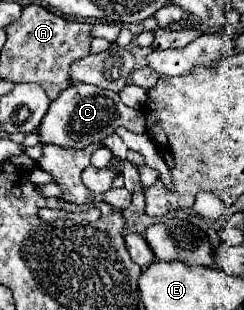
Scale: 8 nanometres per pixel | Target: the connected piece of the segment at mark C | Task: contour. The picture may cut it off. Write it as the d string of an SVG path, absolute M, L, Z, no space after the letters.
M73 83L63 91L49 107L49 113L39 125L39 141L43 145L59 145L63 149L83 149L91 143L101 143L107 135L115 133L115 127L127 127L133 133L145 133L145 113L125 107L117 93L91 87L87 83Z

